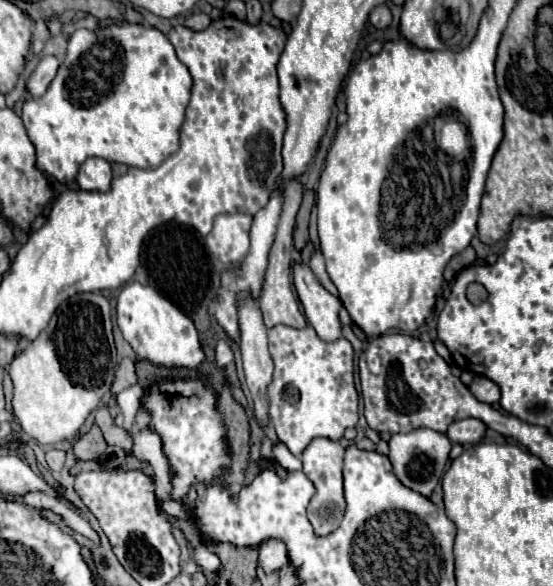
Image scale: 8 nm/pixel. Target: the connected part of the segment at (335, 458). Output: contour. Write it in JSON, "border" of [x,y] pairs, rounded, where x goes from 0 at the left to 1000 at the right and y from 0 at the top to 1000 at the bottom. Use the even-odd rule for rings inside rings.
{"border":[[[573,746],[566,749],[555,766],[544,776],[548,787],[548,807],[566,821],[566,828],[573,831],[570,848],[559,858],[559,889],[566,892],[573,913],[595,913],[599,906],[606,906],[624,879],[624,852],[620,852],[620,814],[617,814],[617,800],[620,800],[620,776],[624,766],[617,756],[588,749],[588,746]]]}

